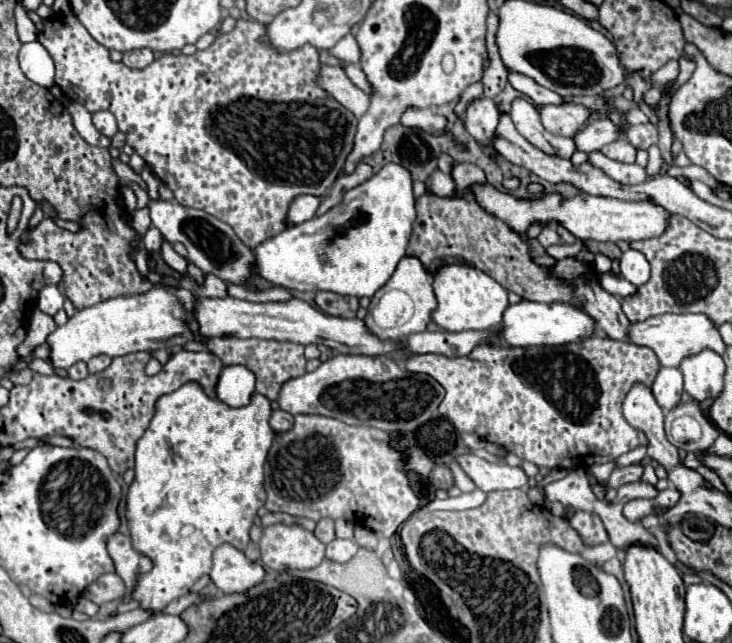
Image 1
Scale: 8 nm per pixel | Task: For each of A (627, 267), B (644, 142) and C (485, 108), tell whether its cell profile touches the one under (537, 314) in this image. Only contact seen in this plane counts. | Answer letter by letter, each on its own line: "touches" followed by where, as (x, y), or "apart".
A: apart
B: apart
C: apart

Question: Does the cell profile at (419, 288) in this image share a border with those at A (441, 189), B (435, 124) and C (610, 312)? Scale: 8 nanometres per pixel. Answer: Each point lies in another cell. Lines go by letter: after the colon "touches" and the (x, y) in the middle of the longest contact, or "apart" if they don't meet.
A: apart
B: apart
C: touches (420, 264)

